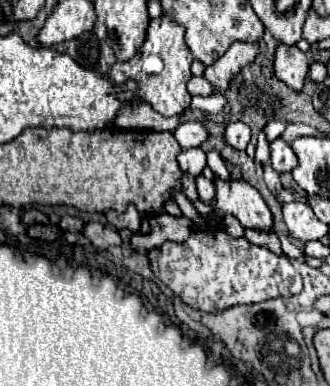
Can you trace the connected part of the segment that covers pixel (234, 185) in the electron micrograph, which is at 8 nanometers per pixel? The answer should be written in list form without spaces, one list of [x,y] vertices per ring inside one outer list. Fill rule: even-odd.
[[[216,180],[216,212],[218,218],[234,214],[244,228],[272,232],[274,220],[258,190],[244,180]]]

